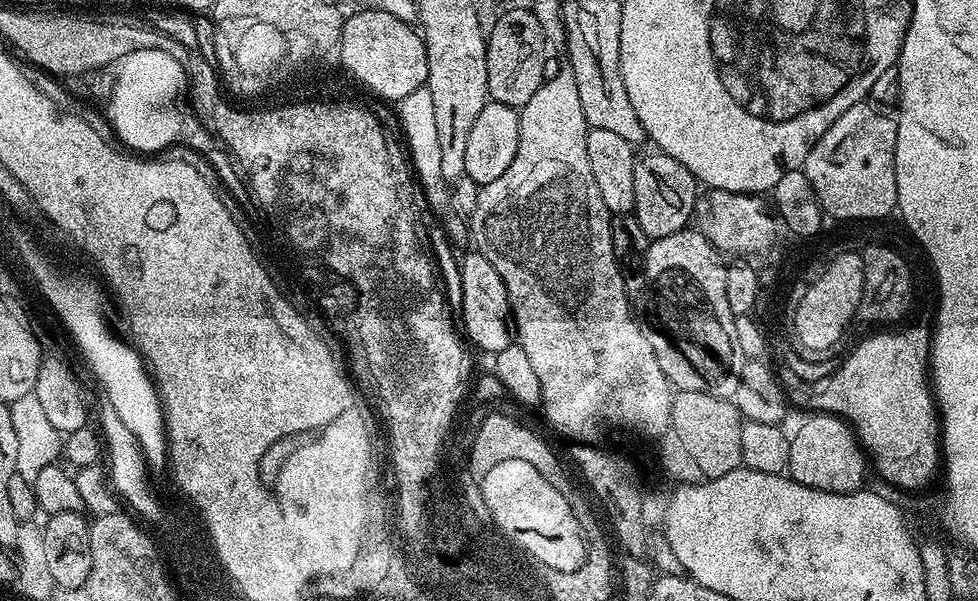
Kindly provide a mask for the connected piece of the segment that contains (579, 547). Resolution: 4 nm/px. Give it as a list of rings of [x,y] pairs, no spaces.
[[[498,462],[479,484],[479,495],[489,508],[492,523],[520,552],[553,573],[573,572],[584,565],[586,549],[571,506],[530,462]]]

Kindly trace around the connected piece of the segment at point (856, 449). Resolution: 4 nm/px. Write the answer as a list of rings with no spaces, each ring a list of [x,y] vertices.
[[[812,414],[809,415],[809,420],[797,430],[796,433],[792,432],[789,446],[789,462],[786,469],[787,475],[795,480],[798,484],[804,484],[808,488],[817,488],[823,492],[858,492],[865,487],[864,484],[864,460],[866,464],[866,456],[862,451],[861,445],[858,443],[857,437],[854,435],[851,427],[845,421],[841,420],[838,416],[829,416],[827,414]]]

